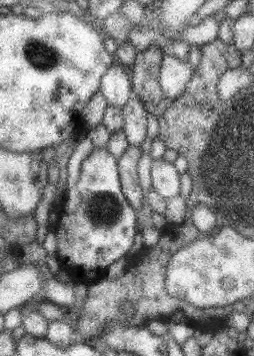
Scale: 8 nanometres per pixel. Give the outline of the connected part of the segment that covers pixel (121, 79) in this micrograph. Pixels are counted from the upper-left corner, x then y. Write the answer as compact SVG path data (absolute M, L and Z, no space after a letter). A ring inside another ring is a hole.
M114 63L102 77L99 92L112 107L124 107L132 97L130 72Z

